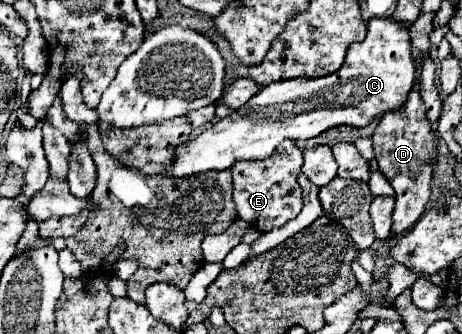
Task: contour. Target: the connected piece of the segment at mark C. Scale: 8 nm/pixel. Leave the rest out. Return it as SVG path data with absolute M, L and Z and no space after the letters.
M371 19L367 23L367 37L361 43L353 43L349 47L345 63L341 71L335 71L333 75L317 77L317 79L289 79L289 81L277 81L267 87L263 87L253 99L249 99L247 105L237 109L231 117L225 117L217 123L213 123L207 131L203 131L197 139L181 145L175 149L175 163L171 171L167 171L169 177L189 177L203 171L221 171L233 167L235 161L245 159L265 159L273 155L277 145L283 139L313 139L319 137L323 131L351 125L351 127L367 127L373 119L389 113L399 111L405 105L405 97L409 97L409 91L415 85L415 73L417 65L409 49L409 29L391 19Z

